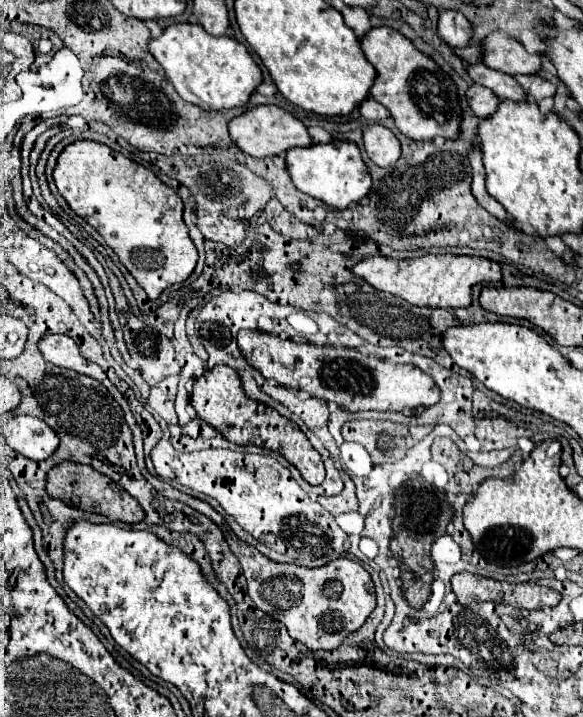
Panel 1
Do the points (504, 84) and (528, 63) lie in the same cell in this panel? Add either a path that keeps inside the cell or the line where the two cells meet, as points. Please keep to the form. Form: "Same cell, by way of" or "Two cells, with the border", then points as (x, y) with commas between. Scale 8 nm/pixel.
Two cells, with the border (483, 62), (485, 65), (487, 65), (487, 67), (492, 67), (497, 71), (502, 71), (503, 73), (508, 73), (509, 75), (515, 76)

